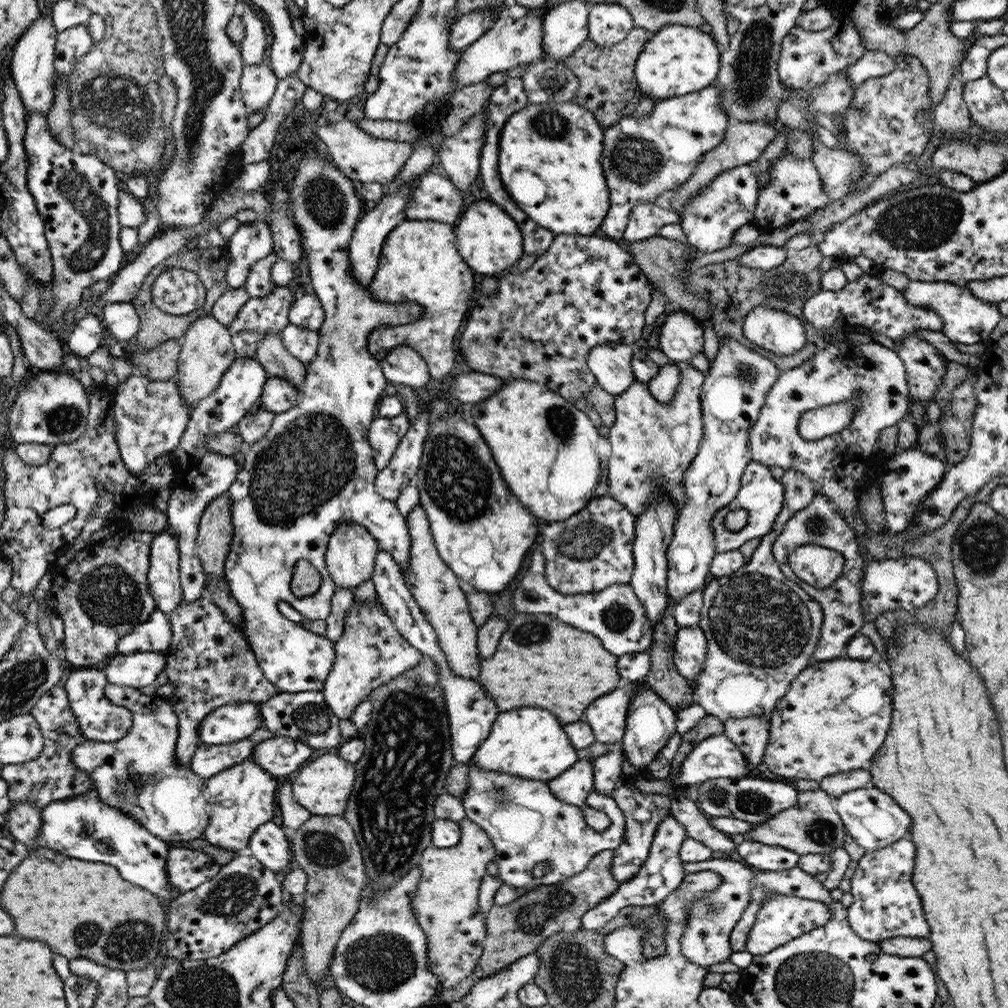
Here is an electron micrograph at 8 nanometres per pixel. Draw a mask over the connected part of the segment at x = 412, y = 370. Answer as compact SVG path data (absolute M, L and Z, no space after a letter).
M398 345L387 352L380 362L381 368L394 383L404 383L412 388L426 388L432 379L427 372L424 357L410 345Z

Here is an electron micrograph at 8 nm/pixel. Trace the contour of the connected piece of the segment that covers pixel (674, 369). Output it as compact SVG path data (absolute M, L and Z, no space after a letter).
M676 363L659 368L658 374L645 385L645 391L651 401L657 403L659 407L666 408L674 400L680 384L680 368L676 366Z

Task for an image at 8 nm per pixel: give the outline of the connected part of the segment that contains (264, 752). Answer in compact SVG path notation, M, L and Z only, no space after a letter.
M274 735L258 743L251 756L272 776L288 776L298 770L312 756L314 749L306 743L290 737Z

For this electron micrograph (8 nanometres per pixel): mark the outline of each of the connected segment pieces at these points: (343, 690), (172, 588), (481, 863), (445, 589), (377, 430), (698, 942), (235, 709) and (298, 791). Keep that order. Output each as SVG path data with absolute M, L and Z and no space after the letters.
M378 599L373 602L353 601L344 621L344 632L335 643L335 653L335 664L321 691L329 709L339 720L350 718L356 704L360 704L370 692L423 659L423 654L404 640Z
M168 530L155 534L150 559L147 581L151 595L158 609L168 614L181 606L184 600L179 572L178 538Z
M466 817L459 822L459 827L461 828L459 844L451 848L436 848L432 845L422 854L419 862L422 876L411 898L412 913L427 936L428 968L438 977L442 990L455 988L464 979L470 977L482 956L483 940L486 938L487 930L486 914L478 912L479 888L482 878L487 875L488 863L494 862L496 858L490 837L479 824Z
M416 505L416 508L405 517L411 538L409 570L404 576L405 583L423 615L435 628L439 646L445 654L451 671L462 678L478 679L483 661L477 644L479 626L470 614L465 586L460 583L455 572L440 558L429 527L429 520L422 506Z
M406 412L395 417L377 417L370 429L370 444L377 469L382 470L390 464L409 427Z
M717 855L713 859L704 860L702 863L684 863L686 876L704 871L718 874L722 883L716 892L713 891L704 900L692 899L690 907L686 909L688 910L686 928L680 942L681 951L689 961L707 968L712 964L728 961L731 954L734 953L730 935L750 902L749 892L750 886L754 882L755 870L745 863L736 862L729 858L719 858Z
M259 703L226 704L203 720L199 728L199 744L223 745L241 741L262 726Z
M323 754L298 771L293 783L294 797L308 812L316 816L342 815L347 810L354 790L357 772L355 765L339 755Z

